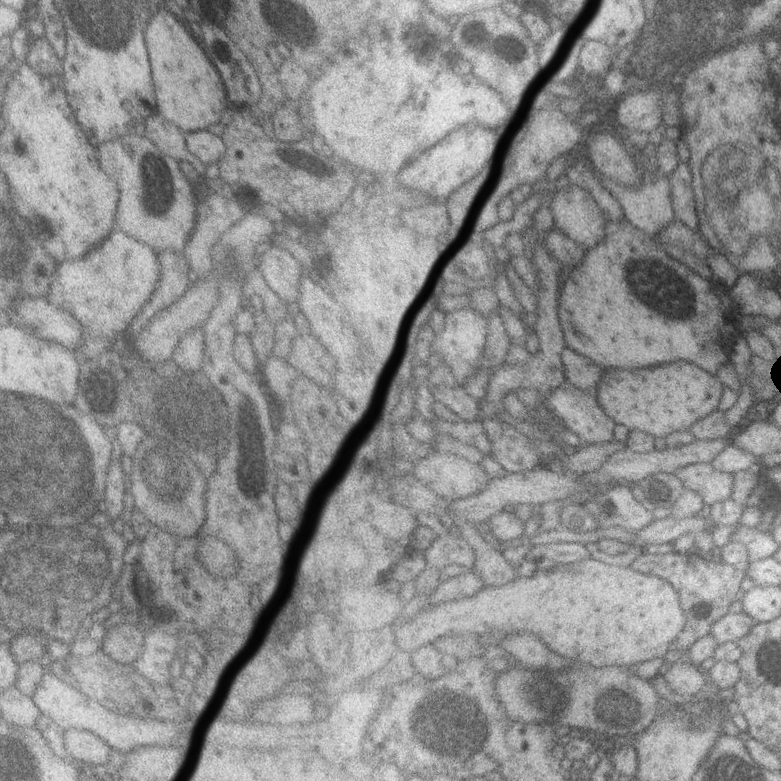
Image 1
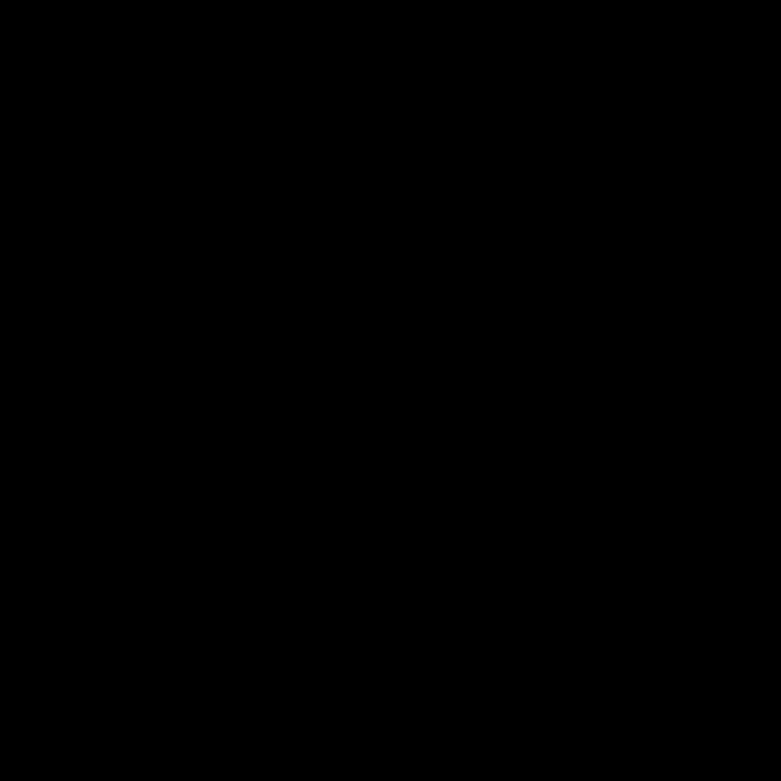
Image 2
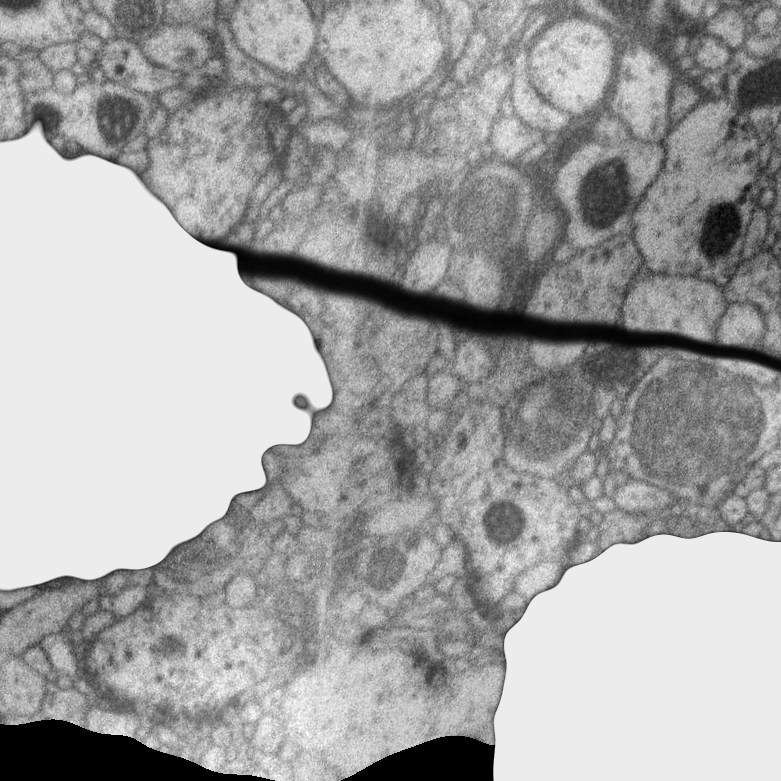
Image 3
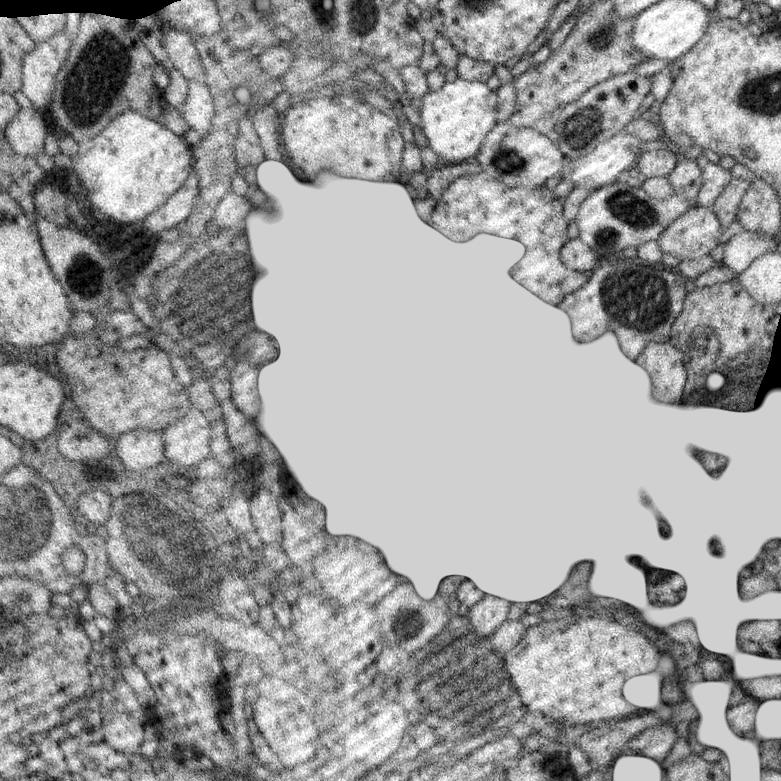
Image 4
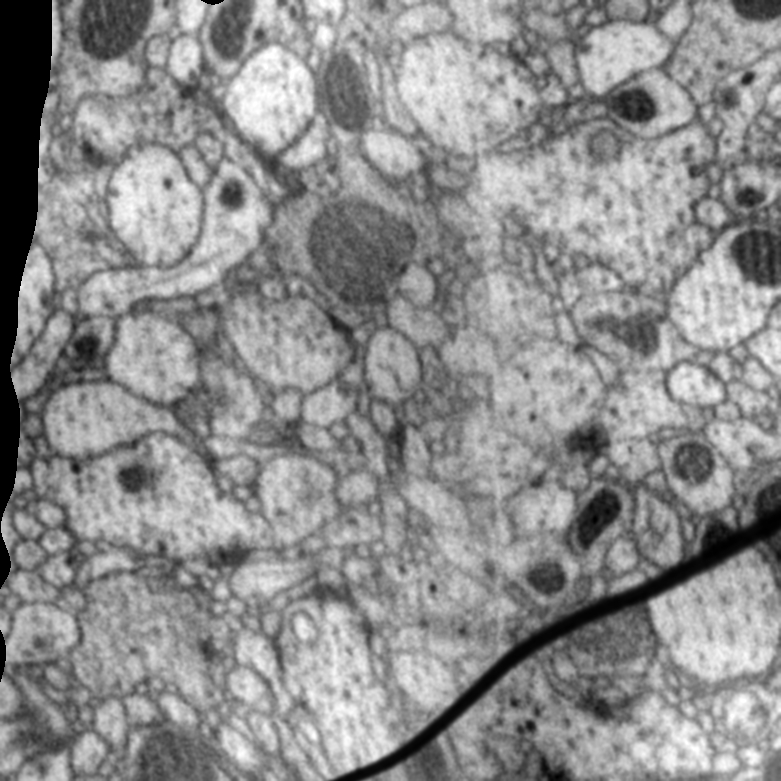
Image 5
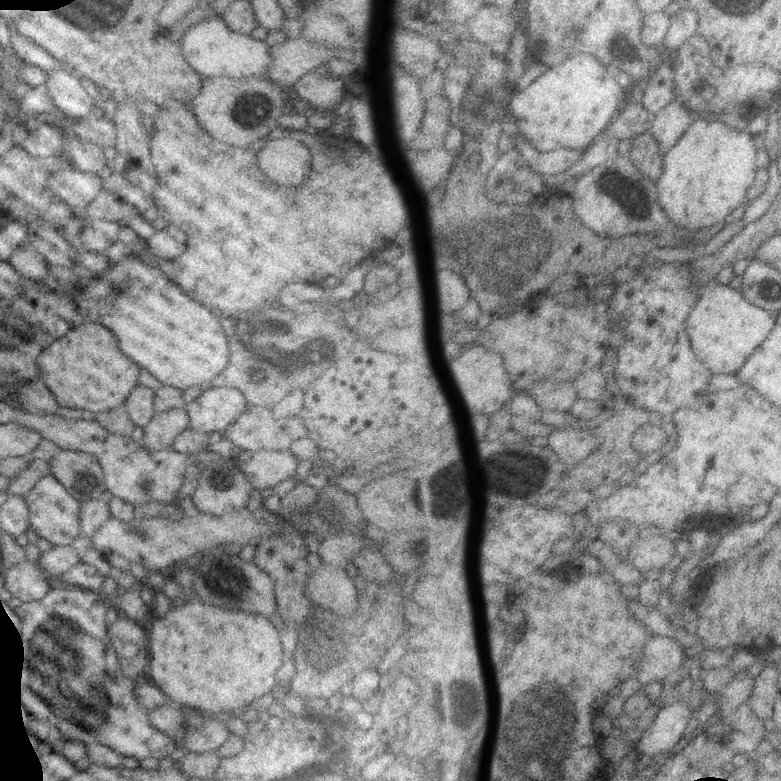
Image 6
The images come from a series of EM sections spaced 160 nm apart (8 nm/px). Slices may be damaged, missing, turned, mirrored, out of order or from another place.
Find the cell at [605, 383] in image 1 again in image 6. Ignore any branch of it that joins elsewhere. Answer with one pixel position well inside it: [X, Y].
[83, 371]

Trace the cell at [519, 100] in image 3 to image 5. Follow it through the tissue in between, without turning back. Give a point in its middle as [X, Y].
[313, 145]

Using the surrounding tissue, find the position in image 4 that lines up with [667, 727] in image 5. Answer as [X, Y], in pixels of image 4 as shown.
[520, 770]

